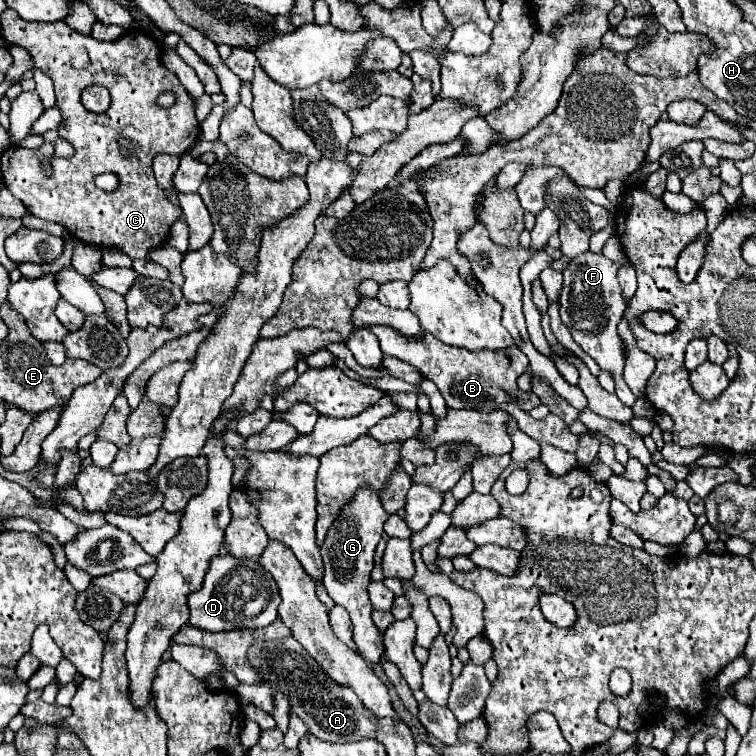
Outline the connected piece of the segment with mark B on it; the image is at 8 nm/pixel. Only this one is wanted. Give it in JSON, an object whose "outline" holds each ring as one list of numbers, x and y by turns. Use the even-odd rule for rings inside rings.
{"outline":[[374,325,368,329,378,337,380,349,384,355,392,355,392,357,398,357,400,361,410,363,422,373,422,377,434,381,442,397,446,399,448,407,494,411,500,407,500,403,506,403,506,401,514,403,510,395,518,395,518,405,524,411,530,411,540,405,540,399,534,393,524,393,516,385,516,379,528,369,528,359,526,355,522,355,522,351,518,351,516,345,508,347,506,351,492,351,492,349,466,351,462,347,446,345,430,333,424,333,420,337,406,337,386,325]]}

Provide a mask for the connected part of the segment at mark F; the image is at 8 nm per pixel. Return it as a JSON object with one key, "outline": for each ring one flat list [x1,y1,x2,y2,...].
{"outline":[[586,251,570,261,570,265,564,269,564,287,560,293,560,317,562,323,570,329,574,341,600,365,602,371,608,371,614,377,616,383,616,395,618,399,632,407,636,397,630,391,630,387,622,379,624,369,624,351,622,341,618,337,618,323,628,307,628,303,622,299,622,289,618,287,618,269,622,267,622,261,610,261,604,255]]}

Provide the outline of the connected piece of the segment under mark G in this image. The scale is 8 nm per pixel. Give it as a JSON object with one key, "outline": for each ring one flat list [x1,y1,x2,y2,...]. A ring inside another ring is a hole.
{"outline":[[362,485,354,493,354,499,350,499,346,507,340,509,338,519,328,529,328,535,320,547,324,559,324,587,334,603,342,605,350,613,358,655,362,655,370,665,376,665,380,661,384,645,382,633,374,627,370,617,372,605,366,587,370,583,370,571,374,567,374,549,382,537,382,525,388,517,390,515,382,505,380,495,372,487]]}

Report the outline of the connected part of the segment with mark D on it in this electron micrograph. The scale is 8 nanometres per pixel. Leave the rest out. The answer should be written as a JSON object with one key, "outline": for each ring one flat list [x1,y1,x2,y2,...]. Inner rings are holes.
{"outline":[[212,557,210,567,204,575,204,583,198,591,188,595,188,607,190,607,190,625,204,629,204,631,234,631,234,629,258,629,270,625,278,617,278,605,280,595,278,587,272,579,272,575,254,559,254,561,238,561,234,557],[260,589,260,613,254,617,244,615,246,603,254,601,258,597]]}

